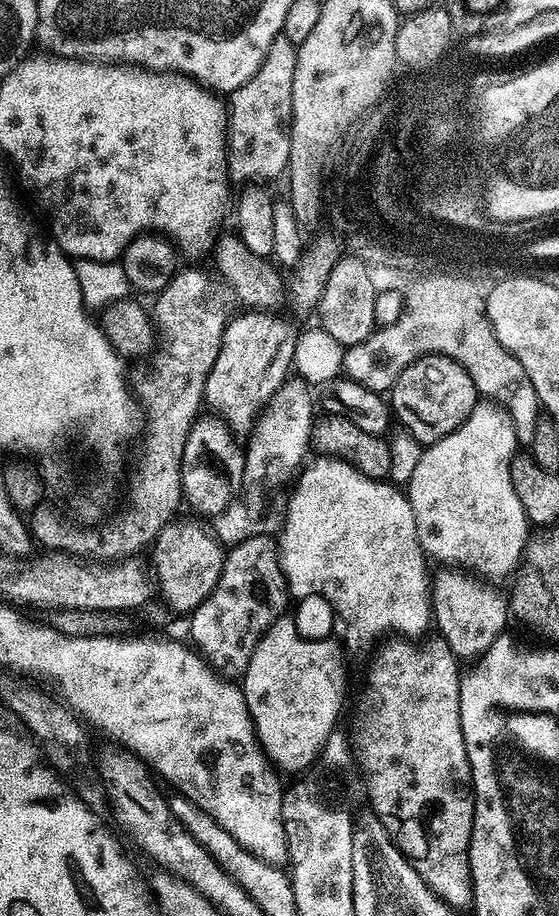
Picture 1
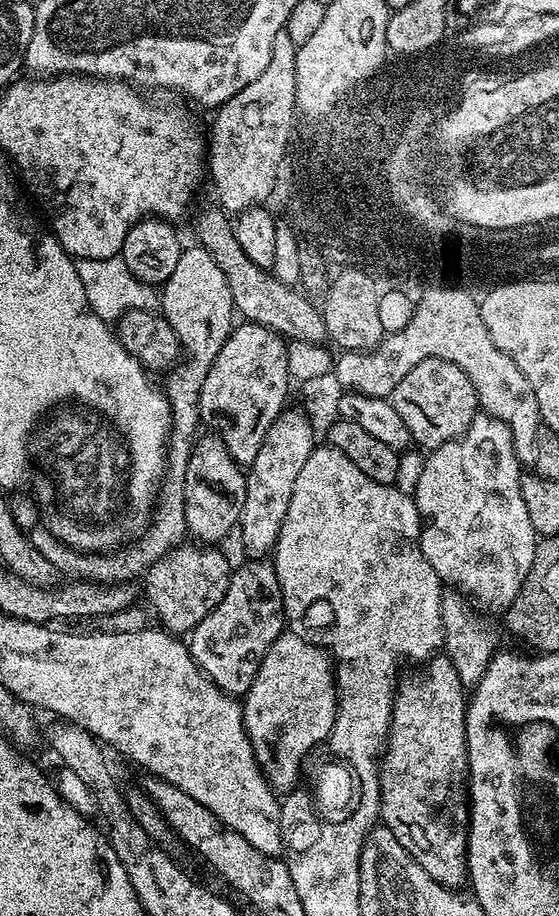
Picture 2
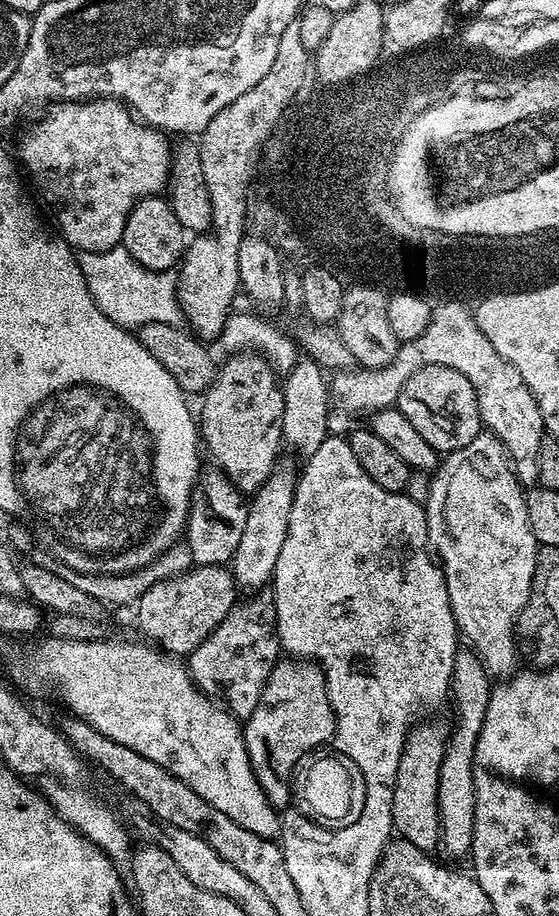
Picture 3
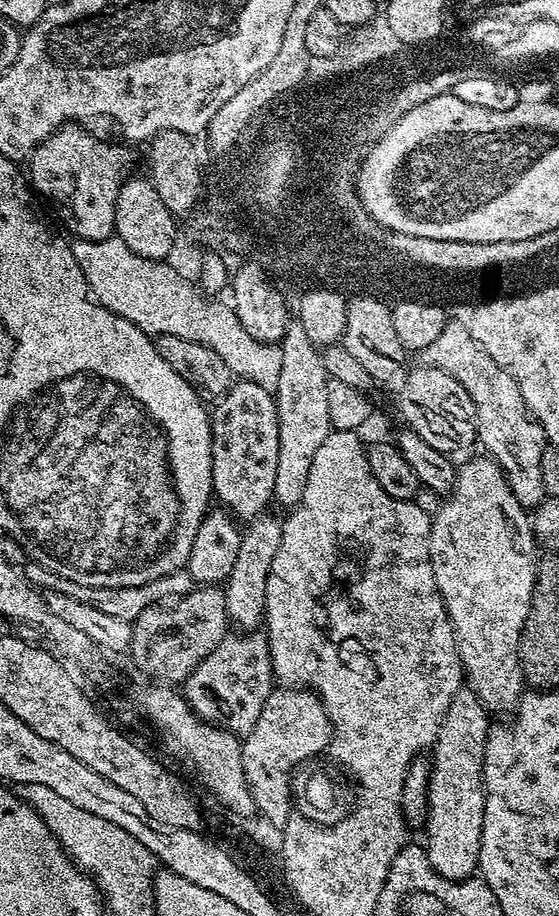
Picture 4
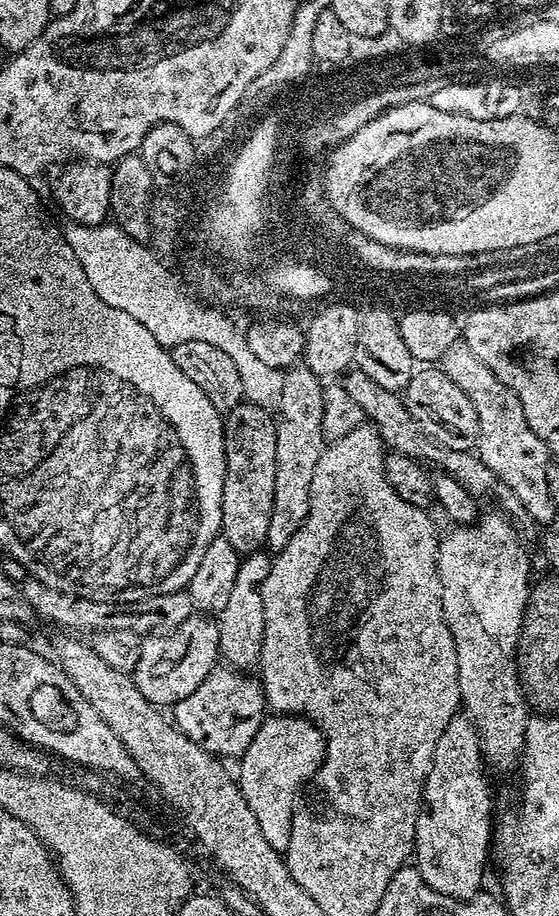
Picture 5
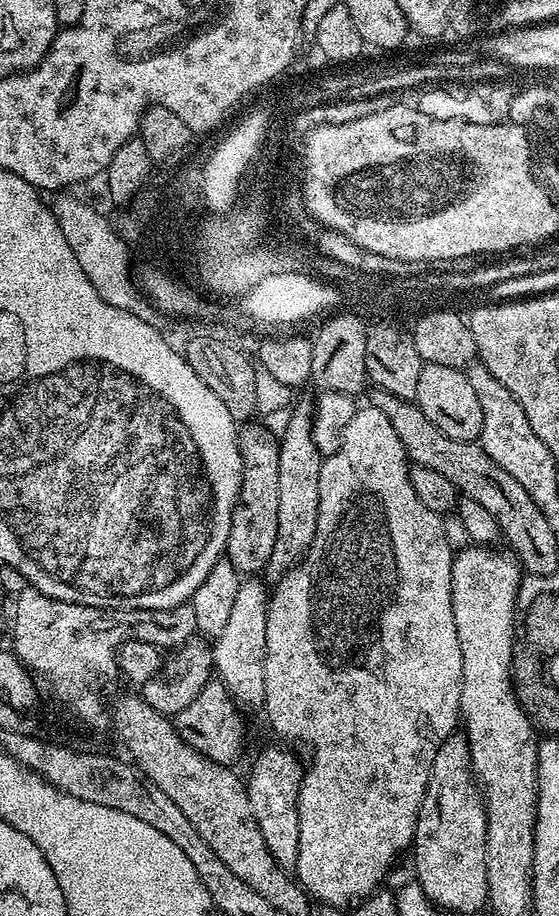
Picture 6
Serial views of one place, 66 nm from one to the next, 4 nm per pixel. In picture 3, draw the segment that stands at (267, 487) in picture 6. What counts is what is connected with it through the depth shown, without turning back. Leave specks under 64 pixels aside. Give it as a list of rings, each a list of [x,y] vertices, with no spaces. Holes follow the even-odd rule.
[[[245,350],[229,355],[227,359],[225,364],[219,365],[216,379],[203,393],[204,405],[200,412],[198,408],[198,431],[207,455],[209,452],[216,463],[213,465],[224,472],[226,478],[230,478],[239,492],[255,494],[268,481],[278,464],[276,455],[282,449],[284,389],[272,365],[263,356]]]

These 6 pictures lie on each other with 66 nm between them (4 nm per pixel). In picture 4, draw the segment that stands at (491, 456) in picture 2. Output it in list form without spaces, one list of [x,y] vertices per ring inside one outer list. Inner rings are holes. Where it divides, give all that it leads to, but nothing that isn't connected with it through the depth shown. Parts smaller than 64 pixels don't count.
[[[479,454],[473,460],[462,463],[456,469],[456,484],[451,492],[448,493],[446,499],[441,503],[436,514],[431,517],[432,533],[430,534],[430,554],[432,555],[432,569],[434,570],[434,582],[438,586],[441,598],[444,599],[444,605],[448,611],[448,617],[452,623],[454,630],[454,638],[456,639],[456,649],[460,655],[460,662],[464,666],[464,675],[467,683],[476,692],[476,696],[484,703],[484,707],[489,713],[508,712],[515,713],[517,706],[520,705],[521,696],[526,692],[526,681],[524,672],[520,669],[520,658],[518,654],[518,634],[523,628],[525,621],[525,613],[529,612],[529,588],[531,588],[532,580],[532,543],[536,536],[532,532],[530,516],[526,509],[518,502],[518,498],[514,498],[514,494],[508,485],[508,478],[495,460],[487,455]]]

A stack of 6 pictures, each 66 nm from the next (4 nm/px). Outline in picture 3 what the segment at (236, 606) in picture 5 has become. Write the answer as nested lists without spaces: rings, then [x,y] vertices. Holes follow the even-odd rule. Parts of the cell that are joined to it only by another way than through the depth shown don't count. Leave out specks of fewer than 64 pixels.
[[[283,466],[277,467],[266,483],[256,491],[248,504],[246,527],[242,530],[242,542],[232,555],[230,571],[241,589],[260,590],[271,581],[274,566],[278,566],[278,554],[282,542],[286,542],[286,530],[290,526],[290,510],[296,497],[298,476]]]

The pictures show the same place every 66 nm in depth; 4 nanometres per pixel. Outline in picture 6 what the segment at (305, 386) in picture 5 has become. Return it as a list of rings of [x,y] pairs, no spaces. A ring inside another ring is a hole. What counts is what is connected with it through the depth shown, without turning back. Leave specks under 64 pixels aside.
[[[309,403],[298,404],[291,409],[293,412],[279,437],[277,539],[264,571],[265,579],[272,584],[280,581],[293,565],[303,559],[317,530],[318,477],[323,457],[312,438],[313,409]]]

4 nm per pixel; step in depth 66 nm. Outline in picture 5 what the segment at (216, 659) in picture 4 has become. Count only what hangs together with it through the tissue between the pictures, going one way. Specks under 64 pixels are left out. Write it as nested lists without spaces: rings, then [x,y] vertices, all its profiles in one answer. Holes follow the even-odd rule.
[[[232,666],[212,668],[210,674],[202,678],[202,686],[198,686],[190,698],[179,700],[171,709],[171,719],[177,728],[183,730],[186,738],[217,758],[243,756],[246,746],[254,742],[254,734],[258,734],[266,718],[263,683],[255,675],[252,677],[248,674]]]

